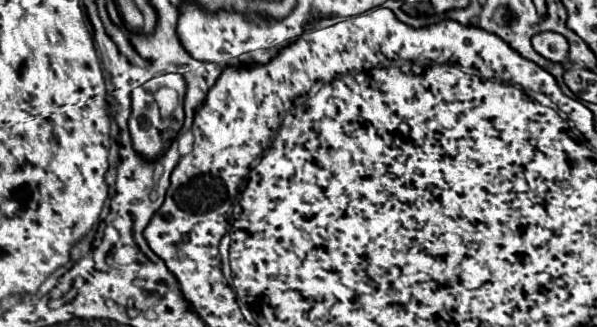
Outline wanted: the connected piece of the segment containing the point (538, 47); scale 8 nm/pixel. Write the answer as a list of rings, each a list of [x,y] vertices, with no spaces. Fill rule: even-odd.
[[[541,33],[533,39],[533,47],[537,53],[541,53],[543,57],[547,57],[549,61],[555,63],[563,63],[565,69],[569,69],[571,65],[567,63],[567,51],[569,51],[569,43],[563,35],[559,33]]]

